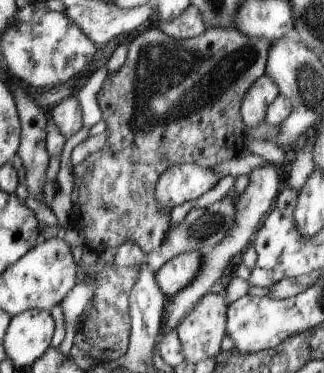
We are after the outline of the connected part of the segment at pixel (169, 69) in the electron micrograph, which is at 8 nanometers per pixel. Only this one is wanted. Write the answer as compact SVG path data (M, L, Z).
M212 27L205 29L202 36L196 36L196 38L191 39L178 40L177 38L170 38L158 28L146 30L140 36L134 37L128 44L128 54L124 61L124 66L118 72L114 72L112 76L105 78L103 87L97 92L97 102L102 111L102 120L105 122L107 128L107 139L100 150L98 159L94 162L94 170L92 171L92 164L90 164L90 168L76 172L76 178L80 178L84 183L76 184L76 188L73 188L72 196L70 196L72 213L74 213L74 224L72 226L78 230L82 230L82 233L86 236L84 238L86 240L86 246L98 255L102 254L105 248L110 248L110 246L112 248L118 248L125 242L138 244L145 254L159 248L162 240L164 240L164 236L166 236L166 232L169 230L171 210L158 206L158 202L154 198L154 186L156 186L158 178L161 177L161 174L165 170L168 170L174 165L190 163L196 164L196 166L202 166L202 168L212 167L215 164L220 164L220 162L232 160L232 158L235 158L239 154L239 146L243 144L242 130L244 130L245 126L241 117L240 106L242 106L242 100L244 100L248 88L266 72L266 58L268 58L270 42L271 40L266 37L254 38L240 34L234 27Z

